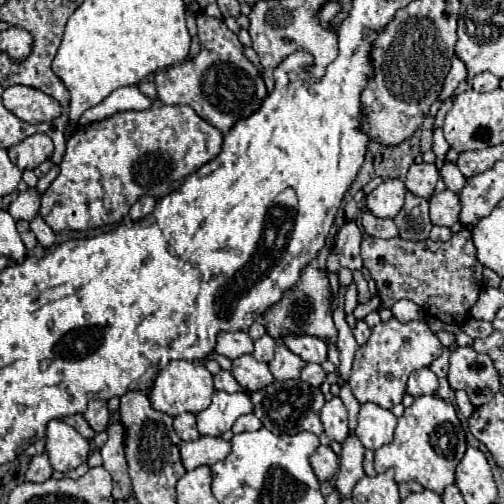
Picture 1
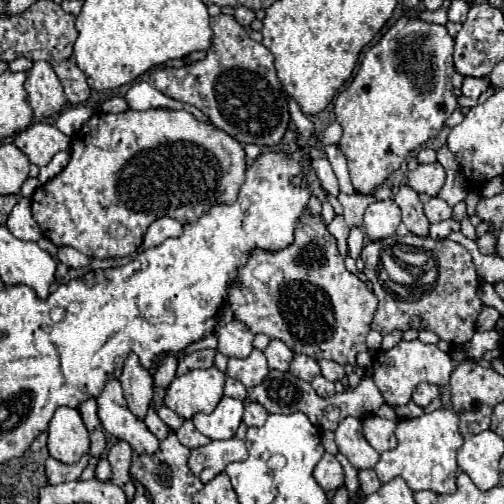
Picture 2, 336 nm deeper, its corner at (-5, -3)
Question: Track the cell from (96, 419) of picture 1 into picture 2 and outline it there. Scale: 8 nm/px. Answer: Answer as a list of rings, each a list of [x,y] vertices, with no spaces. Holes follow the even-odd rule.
[[[110,378],[98,396],[98,418],[118,440],[126,440],[138,454],[156,454],[160,440],[126,406],[120,380]]]

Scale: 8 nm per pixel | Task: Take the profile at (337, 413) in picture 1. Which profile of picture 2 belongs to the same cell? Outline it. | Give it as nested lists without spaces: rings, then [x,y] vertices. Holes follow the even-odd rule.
[[[344,418],[336,428],[336,444],[354,468],[374,468],[380,454],[366,442],[362,434],[362,422],[356,418]]]

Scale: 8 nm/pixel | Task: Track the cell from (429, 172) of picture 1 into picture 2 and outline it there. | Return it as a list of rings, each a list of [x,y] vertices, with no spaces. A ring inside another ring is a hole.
[[[440,162],[418,164],[418,168],[408,174],[408,184],[418,194],[436,196],[440,192],[440,188],[444,186],[444,182],[446,182],[446,170]]]

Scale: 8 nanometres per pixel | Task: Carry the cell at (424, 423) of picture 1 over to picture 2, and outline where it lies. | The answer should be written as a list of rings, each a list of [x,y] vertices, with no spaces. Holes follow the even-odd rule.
[[[434,410],[432,414],[424,414],[412,420],[400,420],[396,426],[398,446],[388,450],[380,456],[378,464],[374,466],[376,474],[382,482],[390,482],[392,478],[400,476],[406,484],[418,490],[432,490],[436,494],[454,494],[456,492],[456,454],[462,448],[462,434],[458,430],[458,416],[454,410]]]

